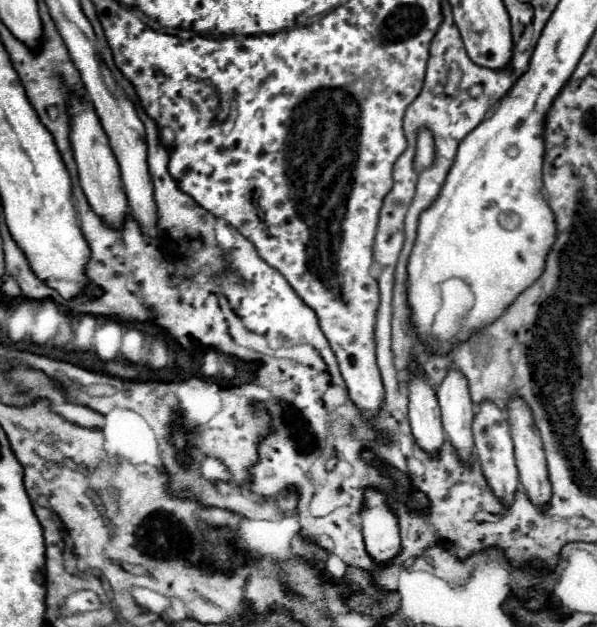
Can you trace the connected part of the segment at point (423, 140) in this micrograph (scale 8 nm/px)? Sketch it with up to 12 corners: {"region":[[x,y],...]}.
{"region":[[429,129],[417,131],[417,171],[429,169],[435,159],[433,135]]}

